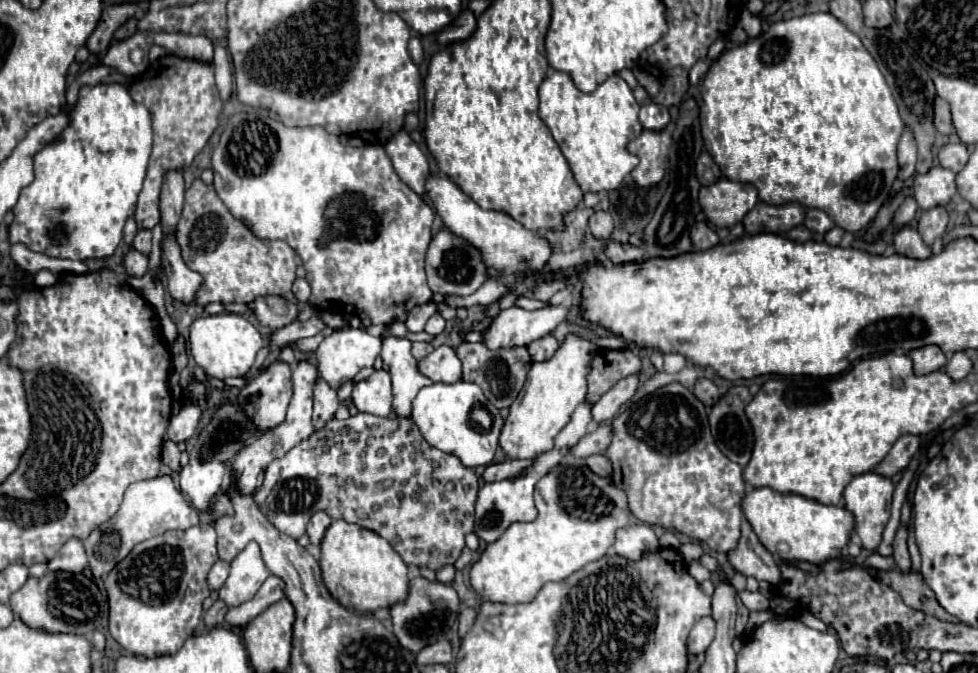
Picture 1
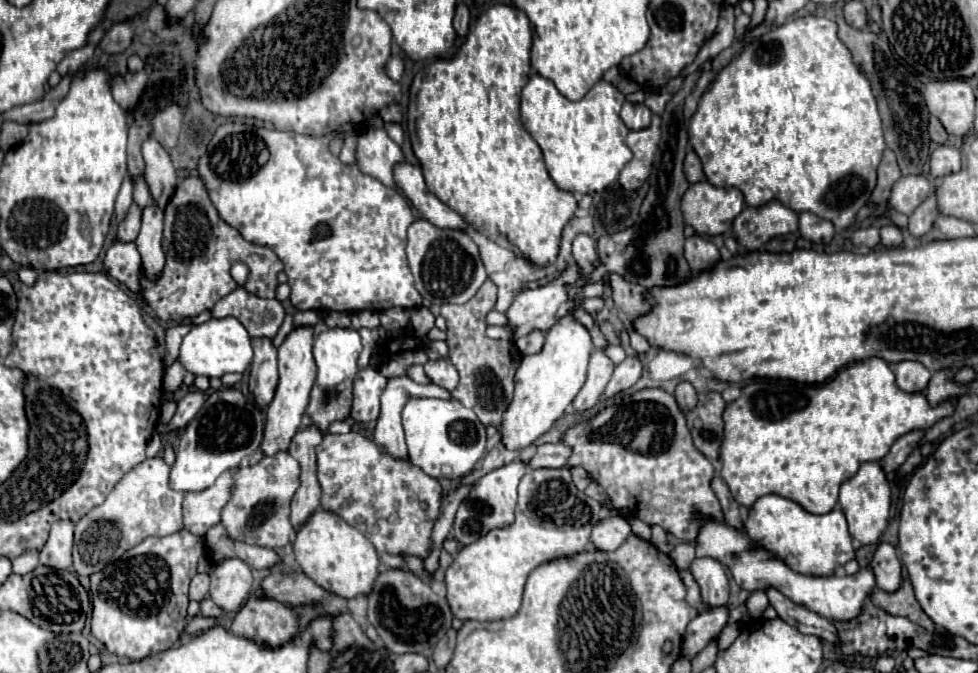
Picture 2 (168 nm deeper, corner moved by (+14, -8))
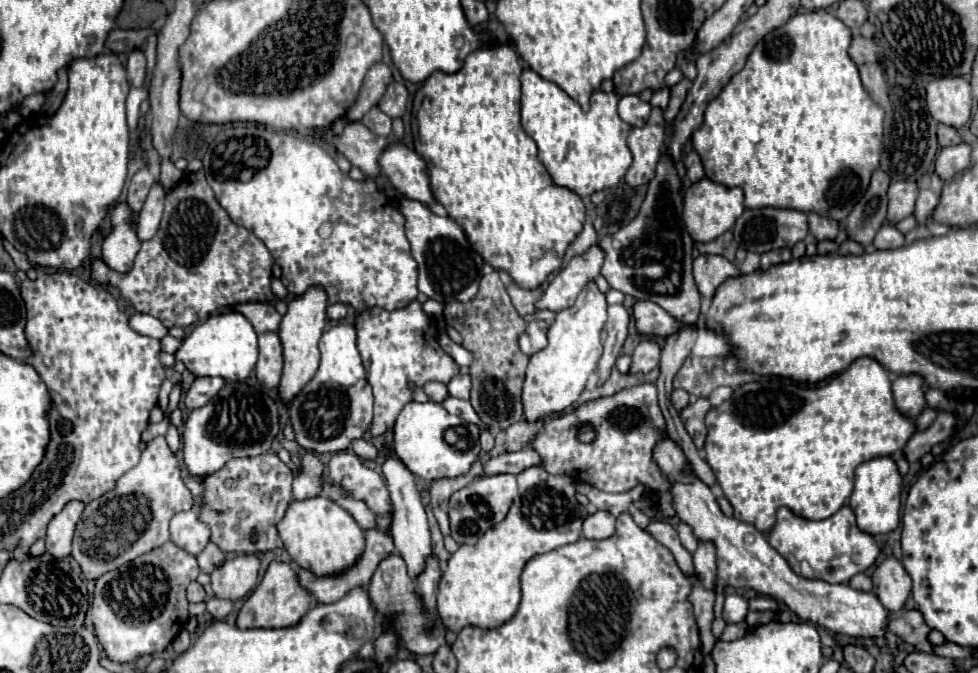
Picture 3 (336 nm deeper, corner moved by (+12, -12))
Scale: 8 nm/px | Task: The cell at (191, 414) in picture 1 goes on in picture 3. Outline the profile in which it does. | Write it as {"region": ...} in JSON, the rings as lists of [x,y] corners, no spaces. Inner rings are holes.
{"region":[[[195,378],[195,382],[191,384],[187,396],[185,396],[185,404],[189,410],[201,408],[205,406],[211,396],[215,396],[219,390],[223,388],[223,378]]]}

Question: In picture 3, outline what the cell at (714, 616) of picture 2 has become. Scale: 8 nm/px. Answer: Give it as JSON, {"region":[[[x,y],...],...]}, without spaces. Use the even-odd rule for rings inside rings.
{"region":[[[729,594],[725,598],[725,610],[723,610],[723,618],[727,624],[737,624],[743,622],[745,616],[749,612],[749,602],[747,598],[739,596],[739,594]]]}

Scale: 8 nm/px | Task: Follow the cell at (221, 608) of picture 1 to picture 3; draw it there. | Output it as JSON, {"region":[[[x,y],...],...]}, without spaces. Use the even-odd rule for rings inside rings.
{"region":[[[211,598],[211,600],[207,600],[207,612],[209,612],[215,620],[225,618],[231,610],[233,610],[233,602],[231,602],[231,600],[221,600],[221,598]]]}

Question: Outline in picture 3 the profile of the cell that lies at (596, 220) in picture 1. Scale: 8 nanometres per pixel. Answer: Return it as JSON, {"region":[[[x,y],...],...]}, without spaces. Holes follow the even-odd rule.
{"region":[[[595,282],[577,296],[575,304],[561,310],[549,328],[549,344],[531,356],[527,366],[527,378],[523,384],[523,408],[525,420],[539,420],[553,412],[567,410],[583,392],[589,374],[595,370],[599,356],[603,354],[601,330],[607,322],[605,294],[599,292]]]}

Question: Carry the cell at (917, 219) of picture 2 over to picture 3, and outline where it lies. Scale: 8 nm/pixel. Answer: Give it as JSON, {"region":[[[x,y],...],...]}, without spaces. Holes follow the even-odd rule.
{"region":[[[927,172],[917,180],[917,184],[919,184],[919,198],[915,204],[915,216],[917,216],[919,224],[925,224],[931,218],[939,198],[941,198],[943,180],[939,180],[939,176],[935,176],[935,172]]]}

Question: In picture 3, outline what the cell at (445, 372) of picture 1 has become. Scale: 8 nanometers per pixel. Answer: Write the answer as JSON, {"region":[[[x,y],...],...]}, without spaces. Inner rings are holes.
{"region":[[[469,374],[455,376],[447,386],[449,386],[449,394],[451,396],[461,398],[461,400],[469,400],[469,392],[471,392],[471,378],[469,378]]]}

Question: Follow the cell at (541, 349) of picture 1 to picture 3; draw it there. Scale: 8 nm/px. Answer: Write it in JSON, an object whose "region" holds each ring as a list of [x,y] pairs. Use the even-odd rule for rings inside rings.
{"region":[[[531,320],[527,324],[527,330],[519,338],[521,350],[527,356],[543,350],[547,346],[547,330],[549,330],[549,324],[545,320]]]}

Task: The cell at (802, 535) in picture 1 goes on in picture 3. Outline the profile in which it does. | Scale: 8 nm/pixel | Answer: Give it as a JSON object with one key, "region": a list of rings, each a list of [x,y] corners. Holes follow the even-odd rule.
{"region":[[[843,506],[839,512],[825,520],[807,520],[793,514],[789,508],[777,510],[777,522],[767,534],[769,544],[783,556],[795,556],[797,562],[807,560],[815,570],[819,580],[829,584],[847,584],[855,574],[865,572],[873,566],[881,554],[881,548],[873,534],[861,532],[855,524],[855,514],[849,506]]]}

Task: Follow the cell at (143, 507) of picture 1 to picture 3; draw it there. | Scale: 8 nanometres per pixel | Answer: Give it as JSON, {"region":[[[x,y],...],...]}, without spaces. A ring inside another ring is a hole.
{"region":[[[157,436],[151,442],[147,442],[147,448],[141,452],[139,464],[135,468],[127,470],[117,480],[117,484],[111,492],[105,492],[103,496],[95,498],[91,504],[87,504],[87,508],[83,510],[81,520],[77,522],[77,528],[75,528],[71,554],[79,562],[83,576],[89,580],[97,580],[105,572],[111,572],[111,570],[135,560],[137,556],[143,556],[143,554],[163,546],[165,542],[169,542],[169,520],[177,512],[189,510],[191,506],[193,506],[193,496],[191,496],[189,488],[183,484],[179,458],[175,452],[171,452],[165,438]]]}

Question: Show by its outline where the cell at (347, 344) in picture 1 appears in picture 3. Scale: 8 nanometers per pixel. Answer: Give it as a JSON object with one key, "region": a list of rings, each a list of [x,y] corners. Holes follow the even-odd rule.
{"region":[[[335,324],[323,332],[319,340],[319,368],[315,376],[289,402],[289,422],[297,444],[315,454],[335,454],[351,446],[351,440],[361,438],[373,418],[373,392],[365,376],[365,366],[355,344],[353,324]]]}

